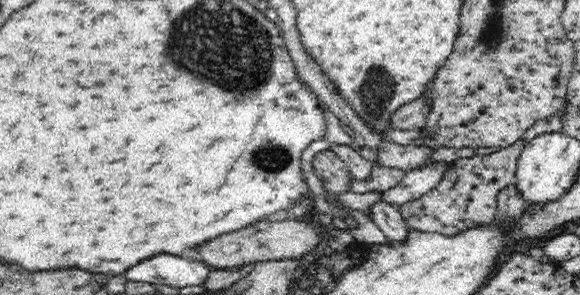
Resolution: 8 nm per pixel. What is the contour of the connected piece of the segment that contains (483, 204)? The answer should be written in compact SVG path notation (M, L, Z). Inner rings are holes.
M523 139L515 140L494 154L456 160L444 181L433 192L400 205L403 219L411 229L440 232L446 236L454 236L474 224L486 224L499 214L497 199L500 190L515 182L517 163L524 145Z

